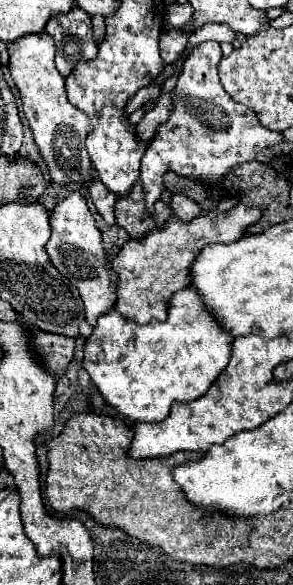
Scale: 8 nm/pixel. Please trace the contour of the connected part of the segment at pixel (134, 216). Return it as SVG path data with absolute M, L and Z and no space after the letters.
M135 184L129 196L117 200L115 216L117 216L117 224L121 228L125 228L129 232L129 236L135 240L143 238L149 230L155 230L155 226L157 226L155 214L147 212L145 194L143 194L141 184Z

